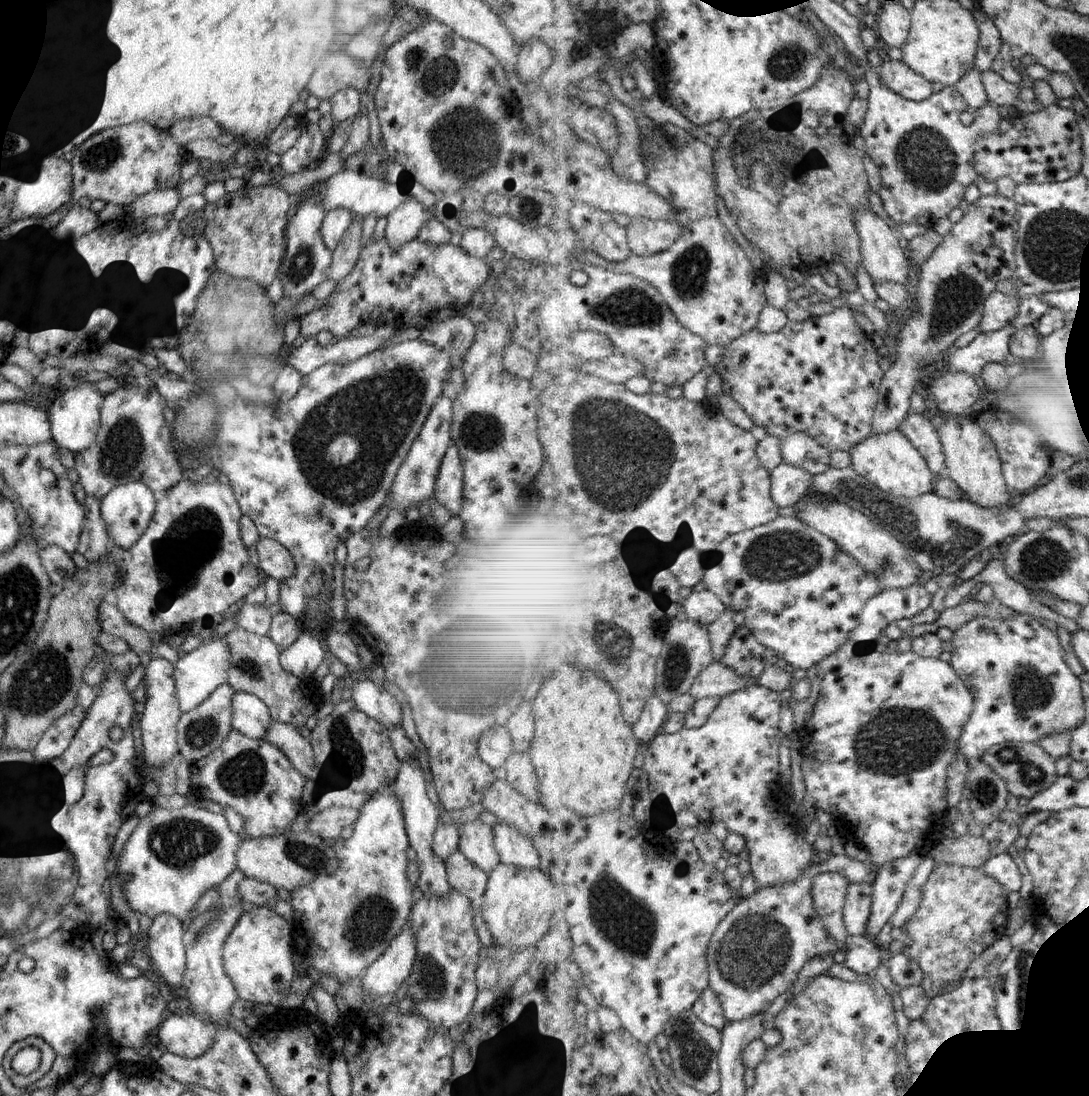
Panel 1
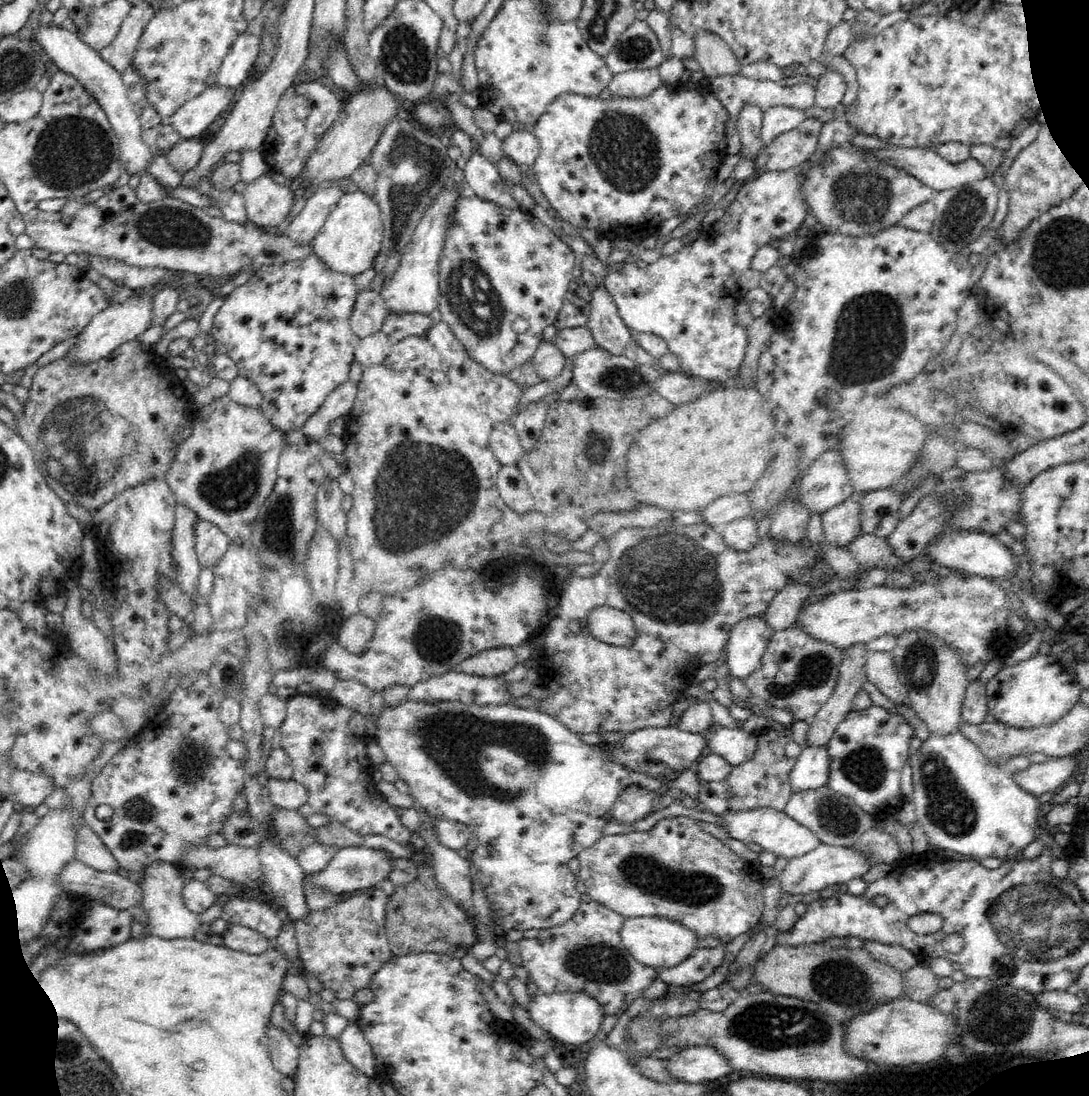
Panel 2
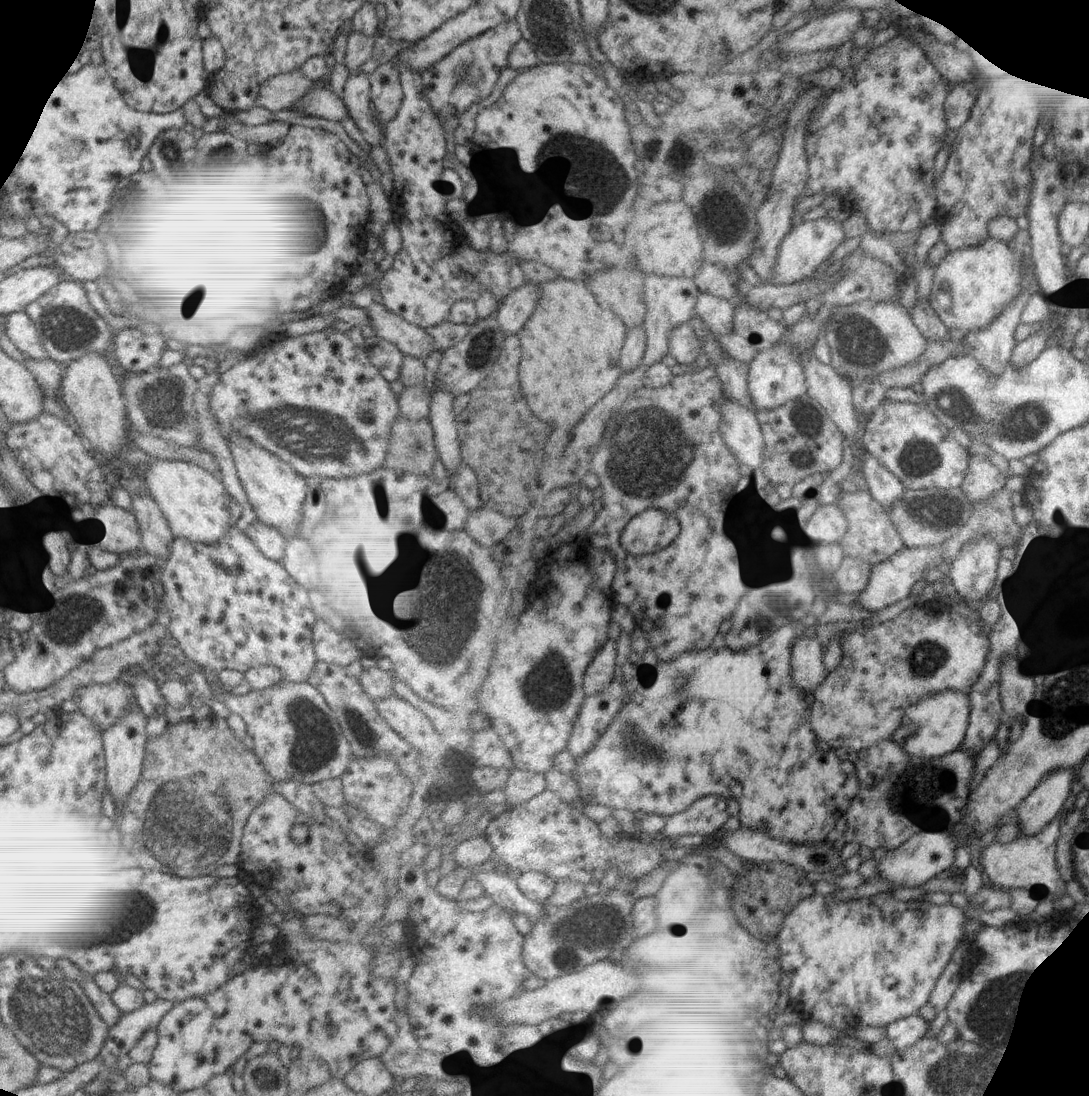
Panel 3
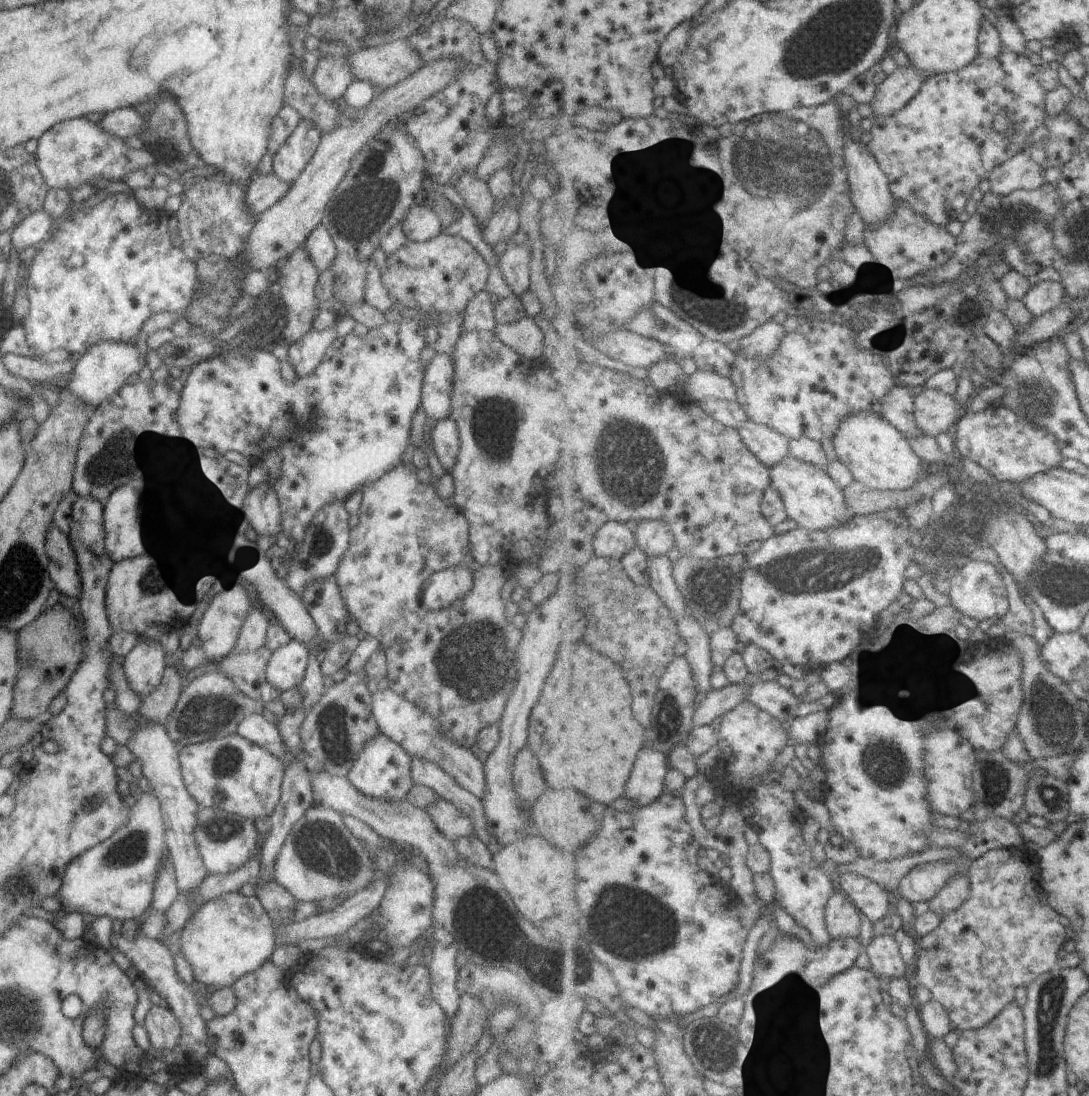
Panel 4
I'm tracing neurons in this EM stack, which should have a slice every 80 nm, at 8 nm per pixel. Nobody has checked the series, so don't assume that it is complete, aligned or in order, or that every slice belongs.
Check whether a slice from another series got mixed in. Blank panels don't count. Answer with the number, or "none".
none

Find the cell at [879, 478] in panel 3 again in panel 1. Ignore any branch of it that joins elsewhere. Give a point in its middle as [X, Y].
[249, 715]

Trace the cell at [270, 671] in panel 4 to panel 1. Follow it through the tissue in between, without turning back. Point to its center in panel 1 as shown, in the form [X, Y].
[304, 657]

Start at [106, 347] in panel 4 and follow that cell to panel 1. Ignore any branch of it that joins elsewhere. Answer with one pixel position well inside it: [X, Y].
[74, 416]

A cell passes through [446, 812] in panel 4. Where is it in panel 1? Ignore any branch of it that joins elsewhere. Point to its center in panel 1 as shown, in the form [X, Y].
[476, 842]

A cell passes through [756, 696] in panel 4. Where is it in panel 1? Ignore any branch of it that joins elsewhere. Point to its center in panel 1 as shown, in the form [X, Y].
[715, 682]

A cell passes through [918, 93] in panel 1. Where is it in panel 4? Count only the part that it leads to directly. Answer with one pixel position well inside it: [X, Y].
[893, 94]

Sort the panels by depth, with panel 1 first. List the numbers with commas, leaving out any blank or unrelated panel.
1, 2, 3, 4

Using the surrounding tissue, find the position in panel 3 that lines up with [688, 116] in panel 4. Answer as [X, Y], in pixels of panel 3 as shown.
[250, 896]

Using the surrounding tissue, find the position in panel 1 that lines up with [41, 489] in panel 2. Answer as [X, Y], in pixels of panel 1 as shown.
[744, 100]

